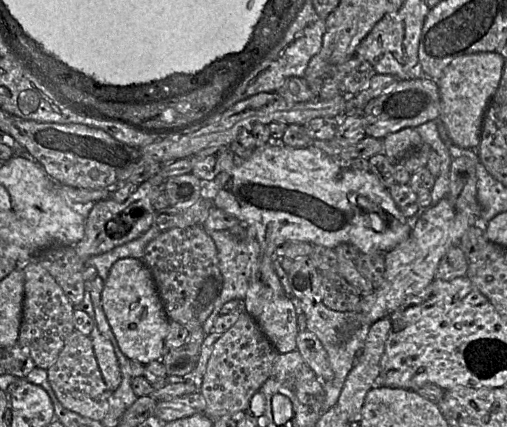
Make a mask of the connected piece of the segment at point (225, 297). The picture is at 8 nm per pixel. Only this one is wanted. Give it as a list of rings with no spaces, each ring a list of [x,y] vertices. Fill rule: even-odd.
[[[209,231],[208,234],[216,245],[218,266],[223,276],[222,291],[210,314],[211,318],[217,318],[228,301],[244,301],[256,272],[260,245],[255,238],[237,239],[230,231]]]

